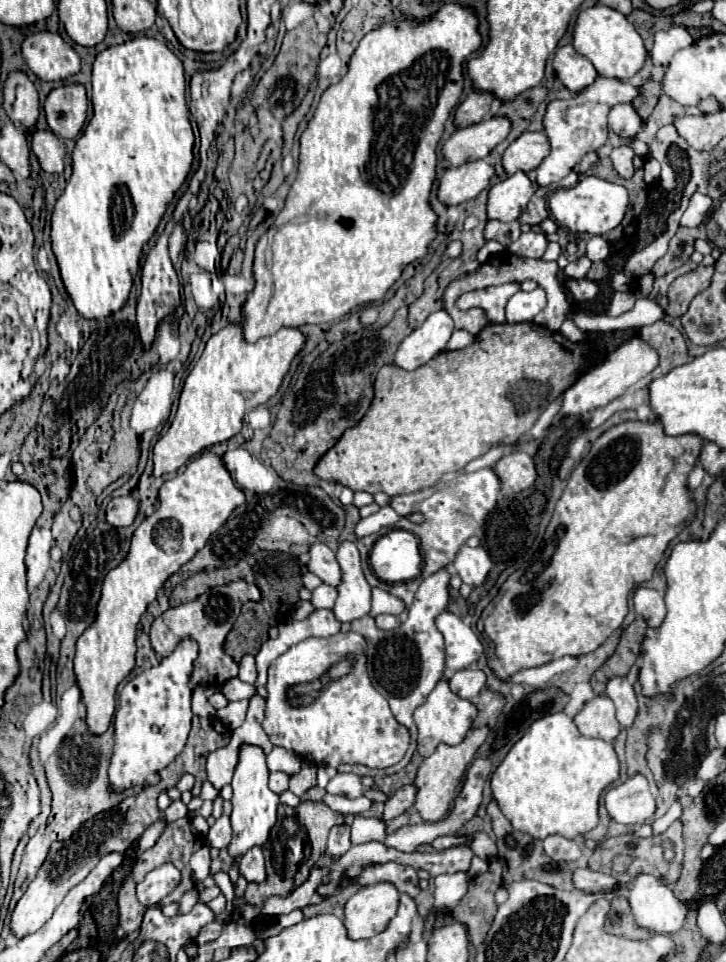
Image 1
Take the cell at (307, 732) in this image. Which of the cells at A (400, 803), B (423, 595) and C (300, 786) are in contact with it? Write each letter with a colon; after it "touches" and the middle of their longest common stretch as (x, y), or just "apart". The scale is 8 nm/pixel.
A: apart
B: touches (375, 688)
C: touches (310, 761)

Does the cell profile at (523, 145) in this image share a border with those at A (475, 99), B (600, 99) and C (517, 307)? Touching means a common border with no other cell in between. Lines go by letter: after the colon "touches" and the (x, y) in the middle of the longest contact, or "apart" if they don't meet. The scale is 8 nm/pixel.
A: apart
B: touches (550, 148)
C: apart

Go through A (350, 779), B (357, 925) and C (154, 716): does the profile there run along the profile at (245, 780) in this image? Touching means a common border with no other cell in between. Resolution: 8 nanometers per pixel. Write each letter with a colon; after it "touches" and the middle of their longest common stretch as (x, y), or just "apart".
A: apart
B: apart
C: apart

